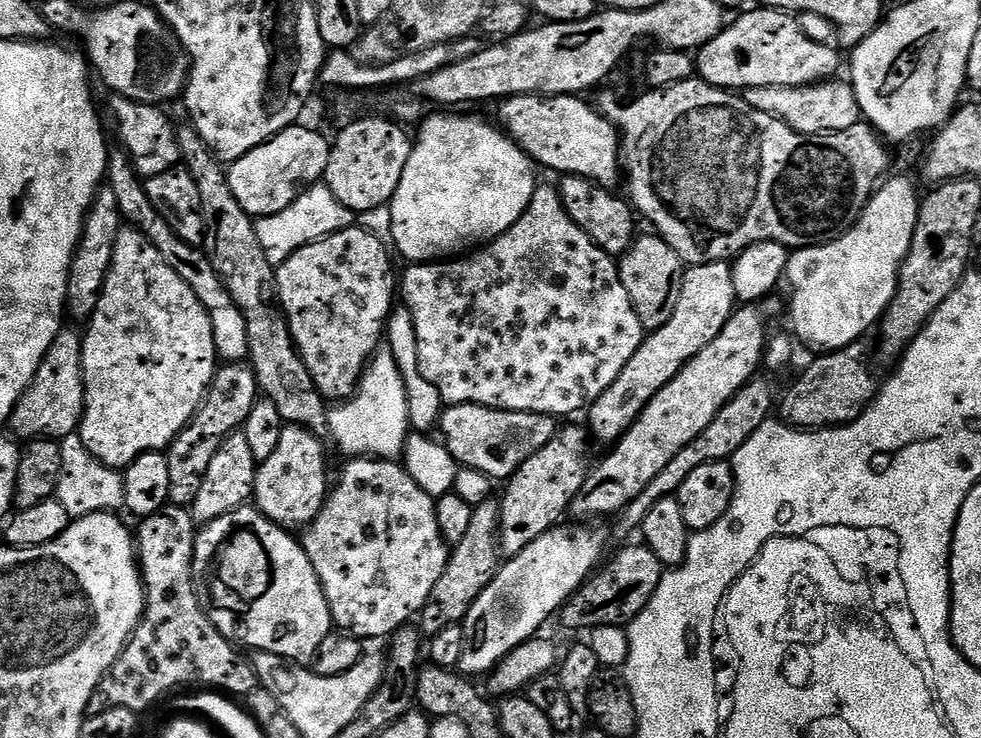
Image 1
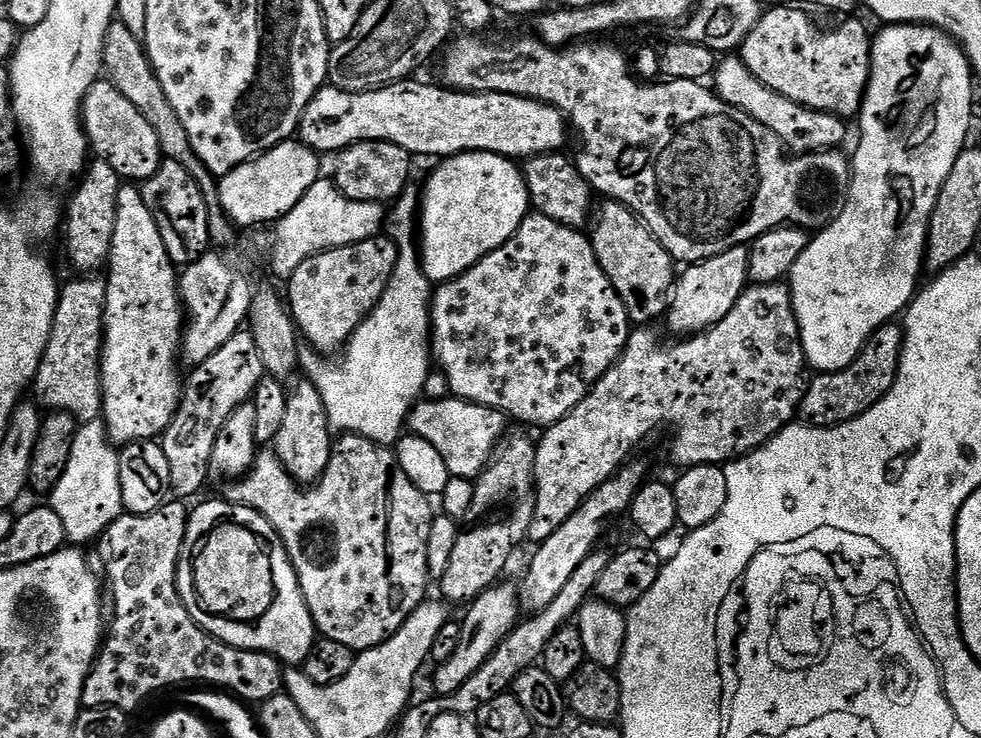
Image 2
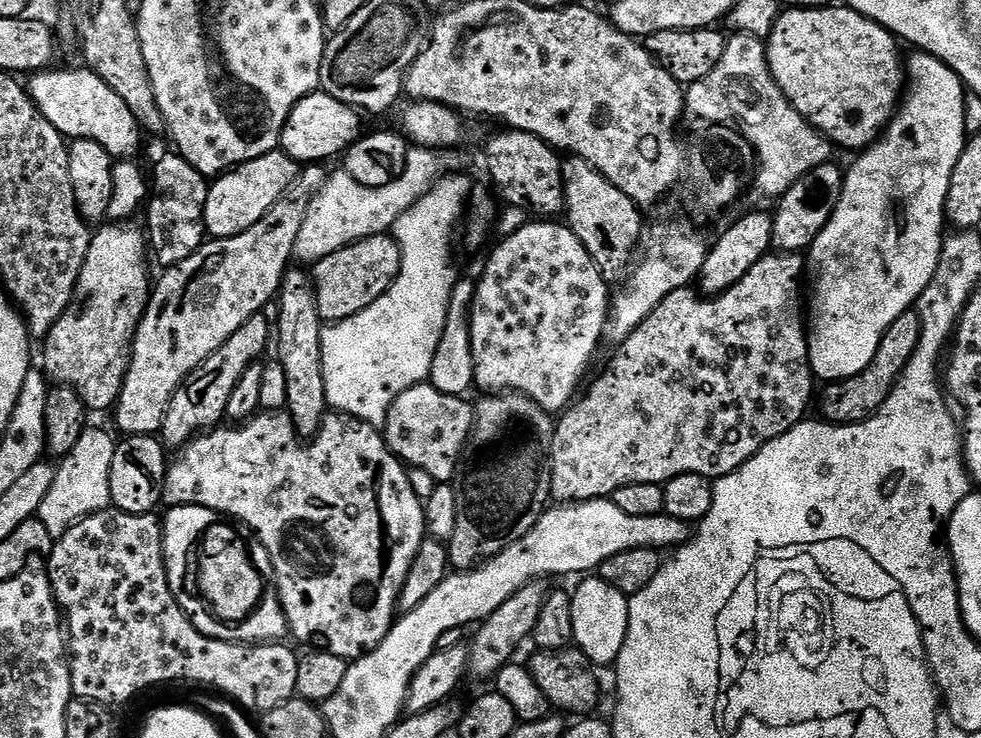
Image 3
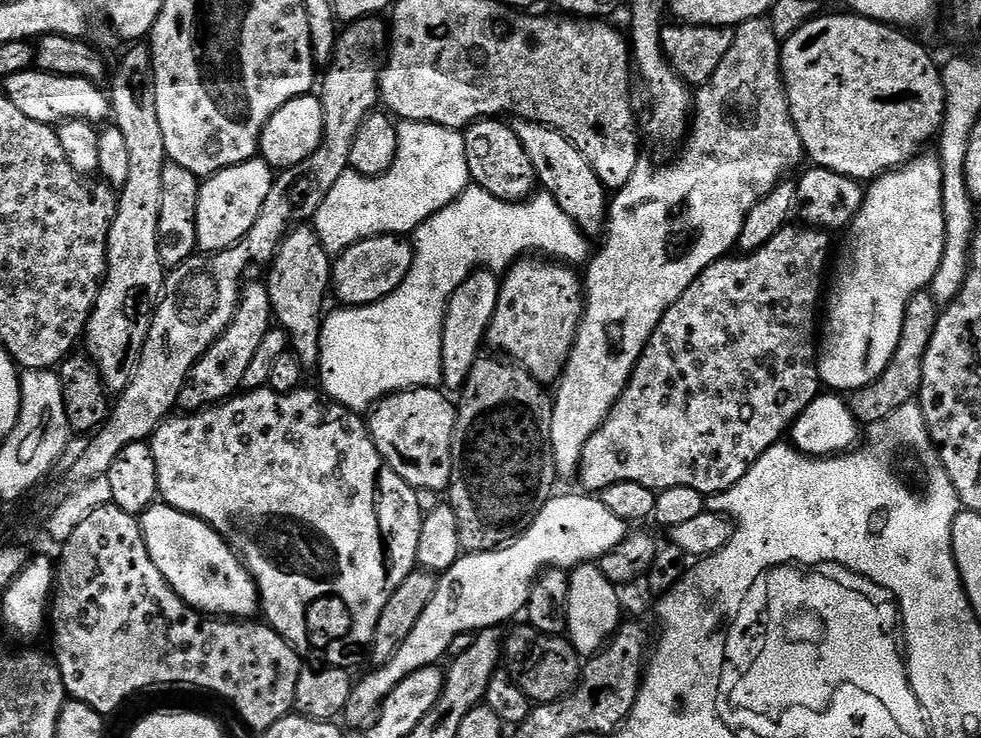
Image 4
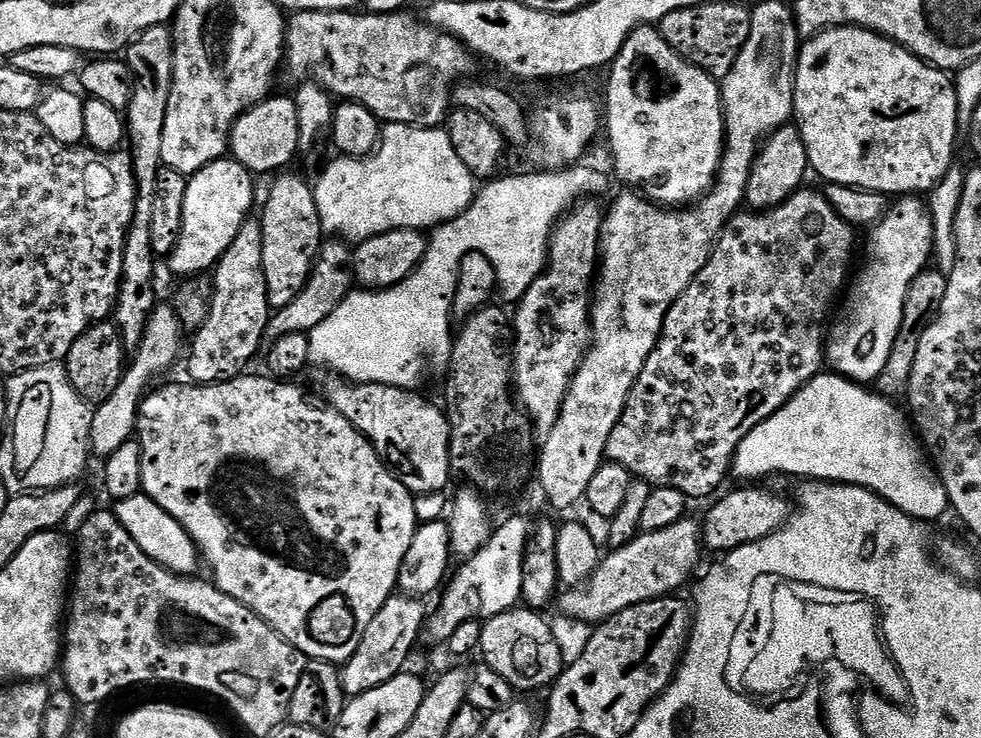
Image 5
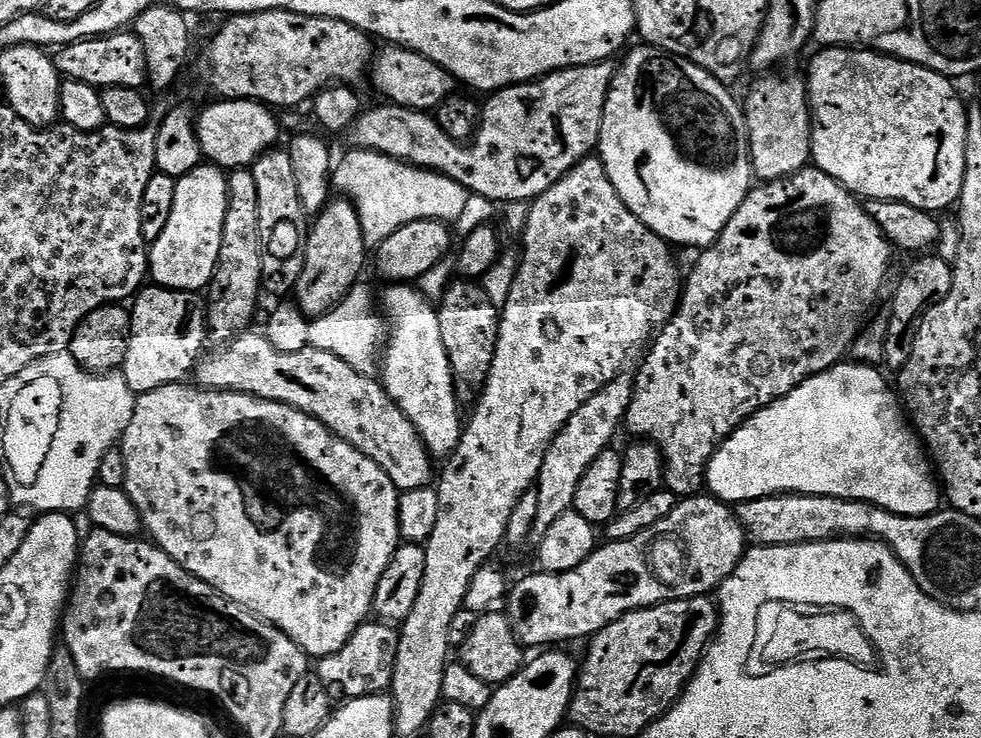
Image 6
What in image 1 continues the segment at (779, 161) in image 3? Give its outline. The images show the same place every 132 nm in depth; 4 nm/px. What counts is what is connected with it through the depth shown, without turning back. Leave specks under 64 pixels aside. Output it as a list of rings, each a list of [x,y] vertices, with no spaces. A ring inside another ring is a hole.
[[[833,78],[818,84],[807,84],[801,88],[786,86],[758,86],[745,88],[744,101],[771,116],[777,116],[794,130],[807,136],[820,136],[823,132],[850,130],[850,126],[861,123],[858,98],[847,79]]]

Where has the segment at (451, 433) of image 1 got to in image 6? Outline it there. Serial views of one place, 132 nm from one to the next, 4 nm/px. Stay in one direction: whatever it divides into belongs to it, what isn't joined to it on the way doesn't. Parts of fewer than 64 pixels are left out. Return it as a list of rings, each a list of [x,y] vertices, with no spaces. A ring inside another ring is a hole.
[[[249,330],[240,333],[239,336],[227,341],[227,343],[225,343],[221,348],[224,349],[222,349],[221,352],[214,353],[209,360],[208,357],[201,359],[198,367],[195,369],[194,376],[197,376],[197,378],[200,379],[198,384],[201,389],[211,390],[214,392],[241,392],[242,394],[250,394],[251,396],[262,398],[263,400],[273,400],[274,402],[289,404],[298,410],[302,410],[306,414],[310,414],[314,418],[318,418],[318,422],[322,422],[326,425],[335,436],[342,438],[346,442],[350,442],[350,446],[354,446],[354,450],[362,450],[362,454],[366,454],[366,458],[378,462],[378,466],[382,466],[382,470],[386,470],[386,474],[390,479],[392,479],[394,486],[401,493],[416,491],[419,488],[426,488],[433,483],[434,472],[432,476],[432,463],[434,463],[434,460],[429,453],[427,445],[424,444],[424,439],[420,437],[418,430],[414,426],[414,422],[410,422],[410,418],[406,418],[406,414],[402,414],[400,407],[389,398],[388,392],[385,390],[383,383],[381,383],[379,379],[362,374],[358,370],[354,370],[354,366],[342,362],[342,358],[338,358],[326,350],[318,350],[311,346],[306,350],[298,350],[298,354],[282,354],[282,350],[274,350],[274,346],[270,346],[267,336],[256,330]]]

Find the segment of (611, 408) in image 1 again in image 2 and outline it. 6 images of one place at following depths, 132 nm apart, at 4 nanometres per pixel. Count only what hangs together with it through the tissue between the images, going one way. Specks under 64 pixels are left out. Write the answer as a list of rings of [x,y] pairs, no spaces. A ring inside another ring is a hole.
[[[741,246],[731,248],[722,254],[714,254],[714,258],[701,260],[699,264],[689,264],[679,273],[672,289],[672,303],[668,306],[666,321],[668,328],[680,338],[691,338],[697,332],[705,332],[712,328],[738,302],[744,289],[749,287],[748,278],[748,248]]]

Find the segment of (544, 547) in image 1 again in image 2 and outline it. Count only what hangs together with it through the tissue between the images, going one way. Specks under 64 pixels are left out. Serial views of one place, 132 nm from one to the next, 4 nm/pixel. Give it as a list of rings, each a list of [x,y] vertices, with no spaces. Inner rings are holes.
[[[505,582],[497,583],[495,586],[485,590],[478,599],[471,601],[467,605],[464,620],[459,621],[460,637],[458,638],[458,650],[454,650],[454,654],[450,658],[446,658],[446,662],[435,665],[434,671],[436,671],[436,677],[433,678],[432,684],[436,687],[434,690],[436,696],[452,695],[475,671],[478,670],[487,658],[490,657],[493,651],[498,647],[500,643],[512,632],[512,629],[516,627],[518,621],[521,619],[521,611],[519,607],[518,592],[515,587],[512,588]]]

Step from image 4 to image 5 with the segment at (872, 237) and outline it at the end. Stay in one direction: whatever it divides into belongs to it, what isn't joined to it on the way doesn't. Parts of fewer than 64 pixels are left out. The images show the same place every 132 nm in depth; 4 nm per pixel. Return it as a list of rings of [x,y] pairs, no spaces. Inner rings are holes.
[[[900,198],[885,212],[880,223],[867,233],[868,257],[864,260],[864,269],[856,276],[856,285],[846,292],[848,301],[844,304],[844,324],[833,323],[830,335],[826,340],[826,360],[831,371],[849,380],[857,382],[874,382],[882,374],[886,362],[890,358],[890,350],[894,346],[894,338],[898,338],[898,330],[902,326],[902,310],[906,306],[906,290],[918,274],[929,267],[934,256],[934,226],[932,215],[928,213],[928,205],[920,198]]]

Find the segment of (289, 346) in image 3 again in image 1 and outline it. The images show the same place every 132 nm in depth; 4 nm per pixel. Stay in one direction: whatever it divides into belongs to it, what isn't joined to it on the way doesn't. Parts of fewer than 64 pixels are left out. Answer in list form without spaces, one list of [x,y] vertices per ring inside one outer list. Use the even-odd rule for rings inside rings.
[[[285,424],[274,454],[259,461],[252,491],[254,504],[267,520],[274,522],[279,528],[303,530],[318,518],[330,491],[324,443],[321,437],[302,426]]]

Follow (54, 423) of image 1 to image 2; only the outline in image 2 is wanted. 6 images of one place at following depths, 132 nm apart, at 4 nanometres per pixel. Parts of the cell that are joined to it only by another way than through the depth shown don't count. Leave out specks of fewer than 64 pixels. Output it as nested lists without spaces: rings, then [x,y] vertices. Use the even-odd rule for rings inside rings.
[[[92,274],[76,279],[80,280],[65,283],[60,289],[52,333],[36,371],[34,400],[45,409],[68,412],[77,422],[83,422],[101,419],[104,406],[104,393],[100,390],[100,357],[104,346],[105,281]]]

